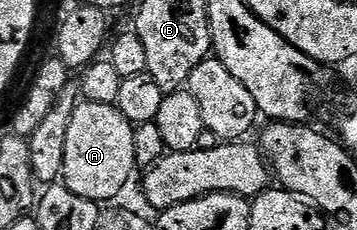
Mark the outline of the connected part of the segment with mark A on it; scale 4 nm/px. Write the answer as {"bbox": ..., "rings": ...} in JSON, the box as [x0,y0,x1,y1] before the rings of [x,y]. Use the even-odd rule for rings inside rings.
{"bbox":[63,100,138,203],"rings":[[[82,100],[71,115],[71,127],[67,127],[67,151],[63,159],[63,183],[75,195],[106,203],[125,189],[133,169],[138,168],[135,157],[134,126],[118,109],[103,103]]]}

